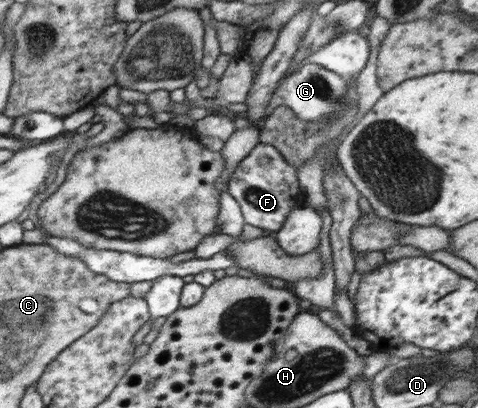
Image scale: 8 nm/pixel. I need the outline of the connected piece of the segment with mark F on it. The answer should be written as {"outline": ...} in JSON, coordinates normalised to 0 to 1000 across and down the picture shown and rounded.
{"outline":[[[536,350],[536,360],[500,400],[477,441],[475,475],[498,500],[515,549],[552,569],[577,569],[607,515],[634,502],[626,473],[619,412],[603,404],[563,355]]]}

